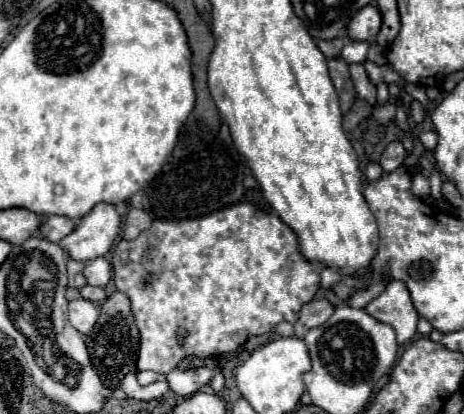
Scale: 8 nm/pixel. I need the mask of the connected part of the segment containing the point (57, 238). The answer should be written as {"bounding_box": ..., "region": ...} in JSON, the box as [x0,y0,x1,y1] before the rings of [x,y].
{"bounding_box":[39,216,77,242],"region":[[[47,216],[43,226],[39,228],[39,236],[51,240],[51,242],[61,242],[65,236],[69,236],[69,232],[73,232],[73,228],[77,226],[77,220],[67,218],[67,216]]]}

